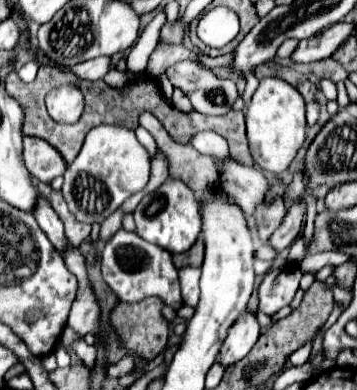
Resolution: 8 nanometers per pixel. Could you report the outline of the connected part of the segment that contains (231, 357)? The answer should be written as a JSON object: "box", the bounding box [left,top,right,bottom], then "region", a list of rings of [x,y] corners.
{"box":[219,309,259,367],"region":[[[245,309],[245,313],[241,313],[241,319],[237,319],[237,323],[233,323],[233,327],[229,329],[229,335],[219,353],[221,363],[227,367],[243,359],[257,343],[257,339],[259,339],[257,313],[251,313],[249,309]]]}

